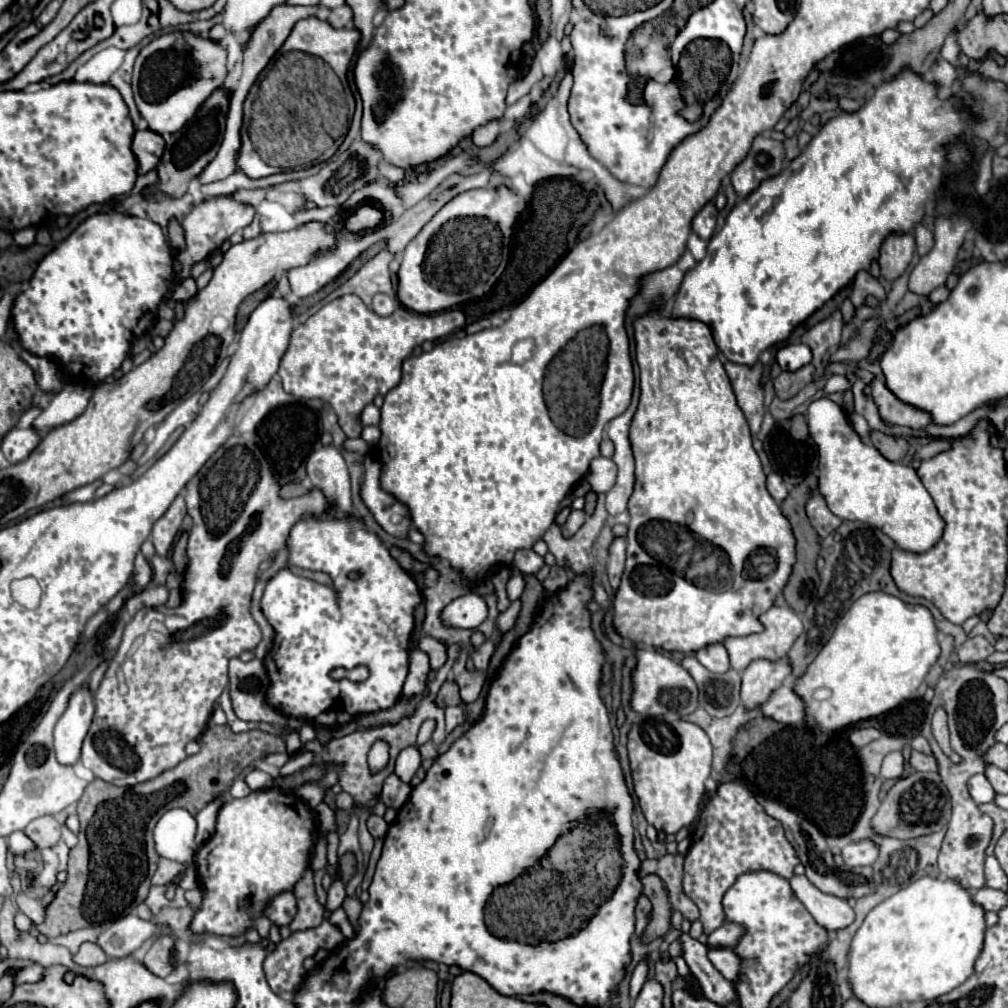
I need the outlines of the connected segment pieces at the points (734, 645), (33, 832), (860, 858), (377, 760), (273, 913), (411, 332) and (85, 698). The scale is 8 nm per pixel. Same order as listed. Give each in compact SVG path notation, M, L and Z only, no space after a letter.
M772 606L768 612L764 612L764 614L760 616L760 622L762 622L762 626L764 626L762 632L750 634L750 636L742 636L742 638L726 638L726 640L724 640L724 646L726 646L728 656L730 656L730 666L732 666L734 670L738 670L738 672L742 672L742 670L744 670L752 660L756 660L756 658L766 658L766 660L784 658L784 656L790 652L794 640L796 640L796 638L802 634L802 630L804 630L800 616L798 616L792 608L788 608L788 606Z
M42 816L26 826L26 836L30 836L38 848L48 848L60 840L60 824L52 816Z
M852 840L842 848L842 858L846 866L870 866L876 862L880 846L872 840Z
M376 742L368 754L368 762L370 762L370 770L378 772L388 764L388 746L384 742Z
M284 890L274 898L270 898L264 908L264 916L278 926L286 926L286 922L290 922L294 914L296 914L296 898L290 890Z
M356 294L340 296L320 308L314 316L310 316L304 324L294 328L290 346L280 362L280 378L282 386L288 394L296 396L298 400L318 399L323 402L323 409L330 409L338 414L340 426L350 438L360 436L360 424L356 416L364 410L364 406L372 404L378 394L386 394L398 386L402 376L402 362L412 354L414 346L420 346L426 340L444 338L464 326L464 314L460 310L446 310L438 314L416 314L406 308L398 308L390 316L378 316L372 312Z
M82 686L78 692L70 696L68 708L54 730L56 760L62 766L74 766L80 760L82 742L88 734L92 716L94 716L92 692L86 686Z

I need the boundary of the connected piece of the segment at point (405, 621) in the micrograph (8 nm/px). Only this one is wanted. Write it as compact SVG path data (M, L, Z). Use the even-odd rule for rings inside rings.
M304 514L292 526L286 546L290 552L288 566L268 580L260 600L262 614L276 632L272 650L264 658L268 676L266 702L284 716L300 718L308 724L320 724L326 728L344 726L358 714L372 714L392 708L400 700L402 686L408 676L414 608L422 602L418 584L404 568L400 568L396 558L392 558L384 540L376 532L368 530L364 520L356 514L344 518L320 518L314 514ZM308 570L328 574L332 578L332 586L302 576ZM336 666L344 666L348 670L366 666L370 676L364 682L332 680L328 672Z

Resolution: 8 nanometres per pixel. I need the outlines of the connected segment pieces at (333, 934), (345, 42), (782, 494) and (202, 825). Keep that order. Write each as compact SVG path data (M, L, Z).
M324 920L316 928L310 928L310 930L304 930L304 932L292 932L286 940L276 944L276 948L266 956L266 962L264 962L266 980L268 980L268 986L272 988L272 992L276 992L276 994L280 994L280 992L296 992L298 986L306 978L306 970L302 966L304 958L314 956L314 952L320 950L320 948L326 948L326 950L332 948L334 950L334 948L338 948L342 944L342 940L344 940L342 932L334 924L330 924L328 920Z
M314 16L296 22L290 36L282 44L282 52L302 50L314 56L320 56L332 70L344 80L348 72L348 64L354 56L358 44L358 30L336 30L328 22L322 22Z
M768 474L768 478L766 478L766 488L768 488L770 496L772 496L778 504L780 504L780 502L786 498L786 494L788 494L788 490L786 490L784 480L782 480L780 474Z
M220 794L220 796L216 796L214 800L210 800L210 802L196 814L196 822L198 822L196 844L198 844L198 846L200 846L204 840L208 840L210 834L214 834L218 810L224 806L224 802L226 802L226 794Z

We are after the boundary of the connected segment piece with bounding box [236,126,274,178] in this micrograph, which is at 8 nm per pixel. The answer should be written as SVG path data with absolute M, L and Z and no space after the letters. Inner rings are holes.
M242 126L242 132L240 132L240 140L242 140L242 146L238 150L238 158L236 158L236 166L240 172L244 172L248 178L264 178L264 176L270 176L274 174L274 168L272 166L266 166L260 156L256 154L256 150L252 148L252 142L246 134L246 126Z

